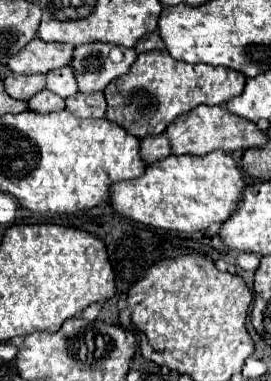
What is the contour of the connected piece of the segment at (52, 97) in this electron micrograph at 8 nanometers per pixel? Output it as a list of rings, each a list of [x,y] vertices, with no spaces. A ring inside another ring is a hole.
[[[41,89],[39,93],[35,93],[31,99],[27,99],[27,105],[31,111],[37,111],[37,113],[51,113],[51,111],[65,109],[65,101],[49,89]]]

